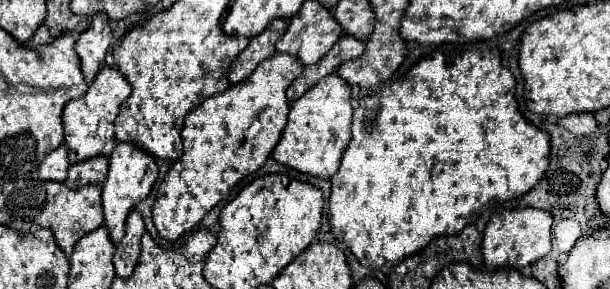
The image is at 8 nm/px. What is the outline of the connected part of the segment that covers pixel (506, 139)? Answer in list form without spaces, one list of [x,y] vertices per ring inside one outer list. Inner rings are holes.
[[[469,49],[469,51],[463,51],[459,57],[455,57],[453,61],[449,61],[449,57],[443,51],[433,51],[431,55],[418,61],[403,81],[389,83],[389,85],[381,87],[379,91],[365,95],[353,113],[351,133],[353,133],[353,137],[351,137],[349,147],[343,153],[341,167],[331,177],[329,221],[331,221],[331,233],[335,235],[335,239],[343,241],[357,255],[361,265],[373,267],[373,269],[379,269],[383,265],[395,265],[395,263],[403,261],[407,255],[413,255],[415,251],[419,251],[419,247],[425,247],[431,241],[431,237],[435,237],[435,235],[459,233],[465,225],[473,223],[473,219],[477,217],[475,213],[479,213],[479,211],[483,213],[487,209],[485,205],[489,201],[493,201],[493,199],[509,201],[509,199],[515,199],[515,197],[527,193],[533,185],[537,185],[541,181],[543,173],[549,167],[551,137],[547,131],[541,131],[537,125],[527,121],[523,117],[523,113],[519,111],[519,105],[515,99],[515,77],[507,67],[503,67],[499,49]]]

